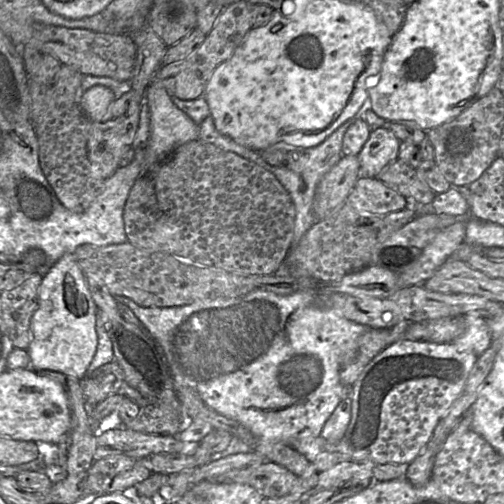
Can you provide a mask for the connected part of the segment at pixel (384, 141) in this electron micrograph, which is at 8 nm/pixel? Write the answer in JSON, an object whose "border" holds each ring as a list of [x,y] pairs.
{"border":[[[387,127],[371,129],[370,136],[357,155],[360,176],[374,178],[398,159],[400,140]]]}

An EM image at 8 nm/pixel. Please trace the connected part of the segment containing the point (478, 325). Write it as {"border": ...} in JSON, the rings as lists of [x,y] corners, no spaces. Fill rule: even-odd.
{"border":[[[471,311],[463,317],[464,332],[453,342],[459,348],[474,353],[479,357],[491,345],[491,330],[488,319],[479,311]]]}

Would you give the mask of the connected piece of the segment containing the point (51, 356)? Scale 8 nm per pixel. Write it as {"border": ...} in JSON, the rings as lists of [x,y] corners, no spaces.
{"border":[[[66,253],[49,268],[38,289],[38,304],[31,318],[31,340],[27,348],[30,367],[35,371],[57,371],[76,379],[83,378],[97,348],[95,325],[96,306],[86,283],[85,275],[72,253]]]}

